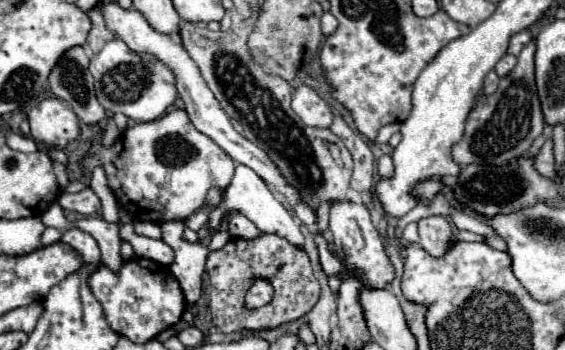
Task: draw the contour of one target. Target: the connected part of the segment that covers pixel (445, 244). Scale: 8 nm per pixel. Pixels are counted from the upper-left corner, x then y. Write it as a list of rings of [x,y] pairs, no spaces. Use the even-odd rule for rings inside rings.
[[[431,216],[419,220],[421,248],[433,258],[441,258],[455,244],[455,230],[443,216]]]

